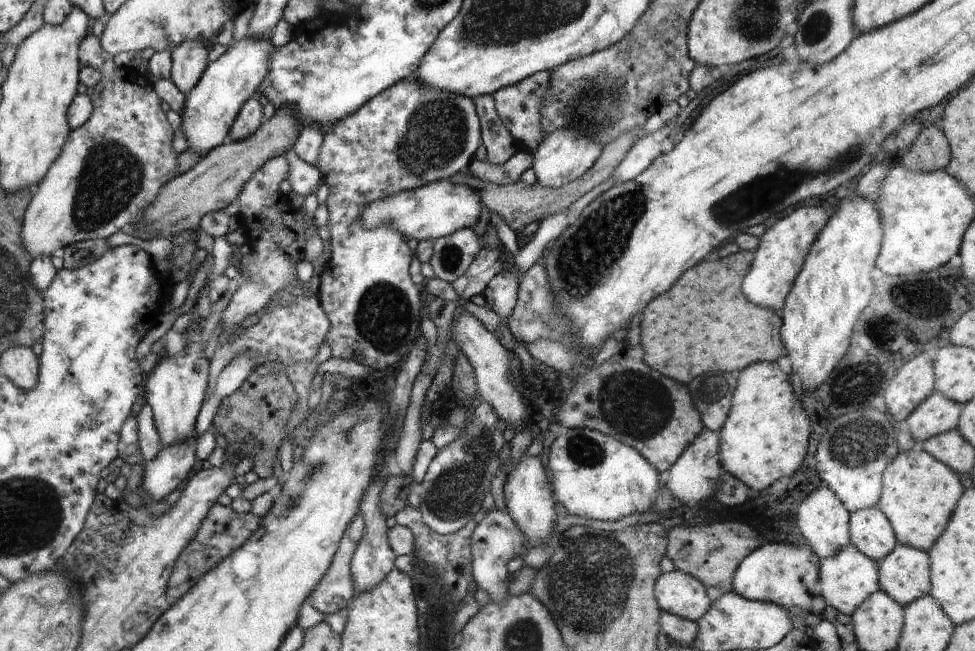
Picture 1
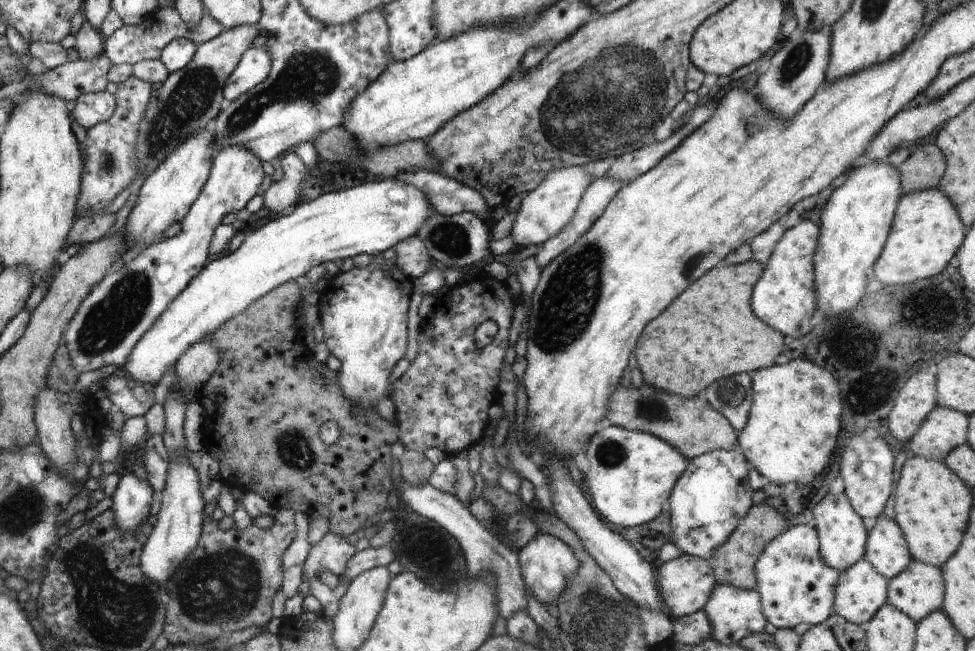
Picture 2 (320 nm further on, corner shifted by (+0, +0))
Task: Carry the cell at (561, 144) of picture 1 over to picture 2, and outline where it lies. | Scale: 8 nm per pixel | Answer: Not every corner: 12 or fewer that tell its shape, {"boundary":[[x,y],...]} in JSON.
{"boundary":[[587,164],[548,172],[522,196],[511,236],[541,246],[572,220]]}

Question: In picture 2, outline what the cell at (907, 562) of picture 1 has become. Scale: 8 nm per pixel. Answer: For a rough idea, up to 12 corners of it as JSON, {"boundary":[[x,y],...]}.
{"boundary":[[912,560],[887,604],[916,623],[942,610],[940,568]]}

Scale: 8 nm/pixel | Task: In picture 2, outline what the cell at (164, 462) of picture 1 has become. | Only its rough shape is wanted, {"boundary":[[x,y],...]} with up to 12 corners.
{"boundary":[[124,471],[111,509],[124,533],[152,510],[152,487]]}

